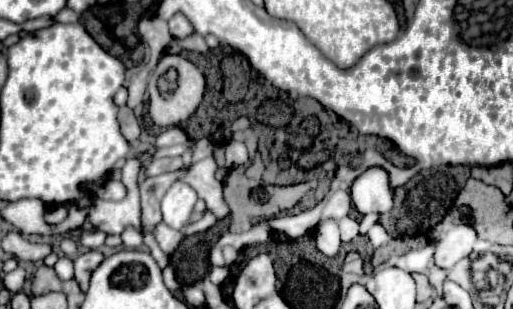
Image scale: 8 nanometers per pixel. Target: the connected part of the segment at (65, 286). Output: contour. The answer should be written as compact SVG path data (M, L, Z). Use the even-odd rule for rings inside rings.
M40 266L34 272L32 290L80 290L80 288L78 288L78 284L74 280L62 282L50 266Z

